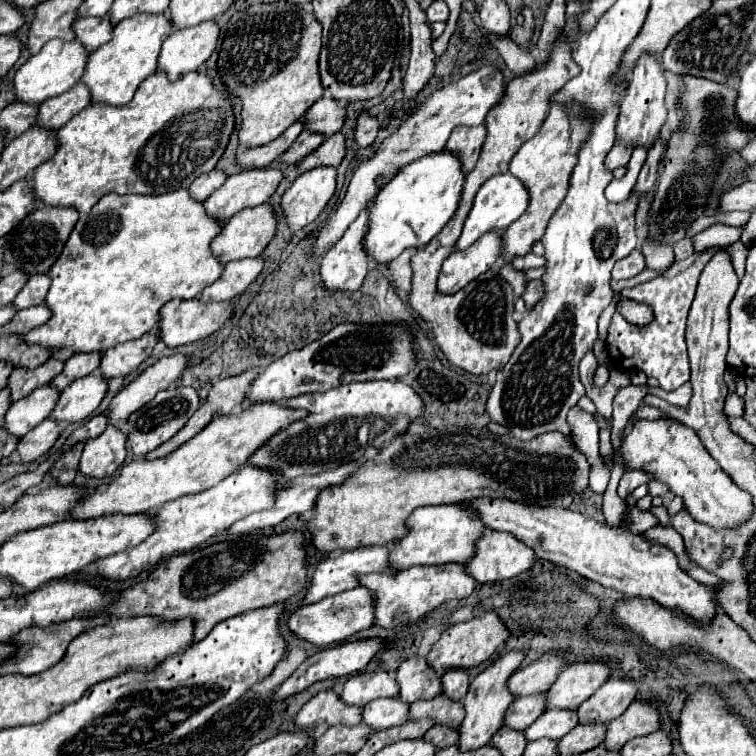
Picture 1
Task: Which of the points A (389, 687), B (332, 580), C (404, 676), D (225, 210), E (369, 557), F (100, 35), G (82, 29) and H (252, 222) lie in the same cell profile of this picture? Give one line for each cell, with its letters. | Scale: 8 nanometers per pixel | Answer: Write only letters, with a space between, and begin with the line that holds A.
A
B E
C
D
F G
H

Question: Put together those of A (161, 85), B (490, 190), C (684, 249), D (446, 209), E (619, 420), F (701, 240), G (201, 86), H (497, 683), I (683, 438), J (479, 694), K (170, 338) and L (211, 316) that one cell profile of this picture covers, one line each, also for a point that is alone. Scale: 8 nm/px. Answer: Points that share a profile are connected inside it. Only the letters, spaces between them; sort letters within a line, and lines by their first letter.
A G
B
C
D
E
F
H J
I
K L

